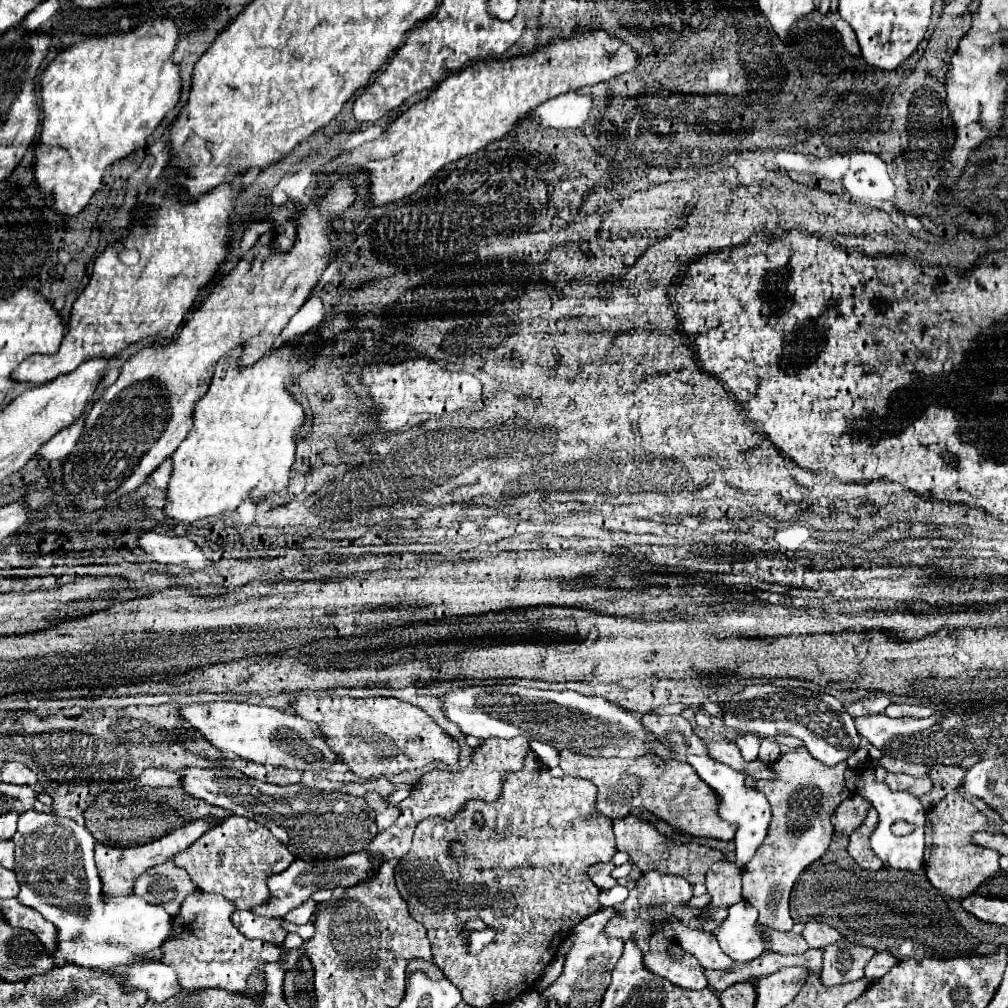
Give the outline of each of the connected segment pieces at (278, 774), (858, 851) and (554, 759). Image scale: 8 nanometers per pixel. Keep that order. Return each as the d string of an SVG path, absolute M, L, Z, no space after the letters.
M272 768L268 772L268 782L270 784L296 784L294 782L300 782L302 778L301 772L298 770L286 770L286 768Z
M870 810L868 818L862 822L860 828L856 828L852 834L850 834L850 844L848 844L848 854L850 858L864 870L880 870L882 868L882 860L876 858L876 854L872 852L870 848L870 834L876 826L876 820L878 820L878 814L876 810Z
M530 740L530 748L536 752L536 756L540 758L540 762L548 768L554 768L560 764L560 752L544 742L538 742L538 740Z

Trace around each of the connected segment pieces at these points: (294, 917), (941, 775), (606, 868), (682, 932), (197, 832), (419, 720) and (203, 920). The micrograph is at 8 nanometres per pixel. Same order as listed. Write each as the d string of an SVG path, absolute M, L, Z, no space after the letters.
M308 900L308 902L304 902L302 906L298 906L298 908L294 908L292 912L288 912L288 914L284 916L284 920L286 920L286 922L294 922L294 924L306 924L306 922L310 920L314 908L316 908L316 902L314 902L314 900Z
M944 764L932 766L932 770L930 770L932 790L920 798L922 806L924 806L926 810L930 810L930 808L936 806L950 790L960 788L960 786L964 784L966 770L968 770L968 768L964 768L964 766L944 766Z
M606 862L606 864L594 864L594 866L588 870L588 876L590 876L590 880L592 880L600 890L606 890L606 888L616 886L616 880L610 876L612 868L614 868L612 862Z
M676 926L676 938L678 942L682 942L682 948L694 954L696 960L706 970L728 970L734 964L730 956L726 956L722 948L718 946L716 936L710 932L688 930L686 926Z
M196 818L190 824L166 834L164 838L158 838L154 842L142 844L142 846L132 846L132 848L112 848L112 846L104 846L104 844L96 844L96 864L104 882L104 892L106 894L130 894L134 880L144 874L144 870L162 864L166 860L172 860L178 852L186 850L194 840L198 840L208 828L216 826L220 820L218 818Z
M302 696L292 700L290 708L304 720L312 720L320 726L326 744L340 760L360 778L372 780L384 774L396 774L426 766L430 760L442 760L452 766L458 760L458 744L450 738L424 710L400 702L396 698L368 696Z
M194 890L188 894L178 914L172 918L172 930L162 942L162 962L168 962L176 968L180 984L194 992L200 988L224 988L232 992L242 992L246 988L248 974L262 962L278 960L282 950L270 944L258 944L252 938L246 938L232 924L232 914L236 906L220 896Z

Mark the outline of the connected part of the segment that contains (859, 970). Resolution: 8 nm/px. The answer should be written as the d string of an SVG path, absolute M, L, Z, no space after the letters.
M848 938L824 948L824 968L820 980L826 986L854 982L864 976L864 966L872 958L872 948L860 946Z

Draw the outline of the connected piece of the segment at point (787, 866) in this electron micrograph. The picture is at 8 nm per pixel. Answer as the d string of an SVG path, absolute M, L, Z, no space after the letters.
M802 746L782 754L782 758L770 766L776 774L774 780L756 780L756 790L762 792L770 802L772 822L766 840L756 850L754 858L742 868L742 896L758 910L758 924L764 926L764 930L792 930L794 920L790 916L788 900L796 878L808 864L824 856L828 850L834 834L830 816L834 814L836 806L844 798L856 794L856 782L864 772L876 770L878 766L886 772L904 772L914 778L924 778L928 774L928 766L924 764L910 764L904 760L892 760L888 756L870 758L862 768L850 768L846 760L836 766L826 766L820 760L812 758Z

